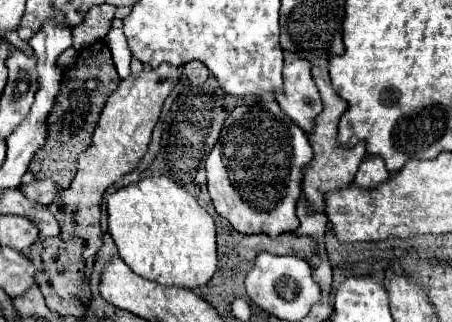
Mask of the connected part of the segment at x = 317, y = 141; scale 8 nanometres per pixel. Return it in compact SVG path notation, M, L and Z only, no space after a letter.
M317 73L317 77L313 77L317 83L317 89L321 93L323 99L323 113L321 117L317 117L317 125L313 129L313 135L309 135L309 143L313 147L313 161L309 163L309 167L305 169L305 177L303 177L303 193L307 199L307 205L311 211L323 211L323 195L327 191L335 191L335 189L343 189L347 185L353 183L355 173L359 169L359 165L363 163L367 149L365 143L359 143L351 149L345 149L337 143L337 131L339 131L339 119L341 115L347 111L347 101L339 97L339 93L335 93L331 79L327 73Z

